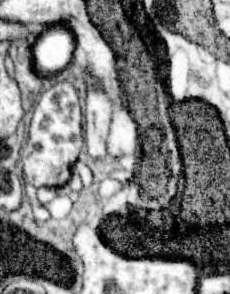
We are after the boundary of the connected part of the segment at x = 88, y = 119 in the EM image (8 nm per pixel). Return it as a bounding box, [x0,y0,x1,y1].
[85,78,111,160]

